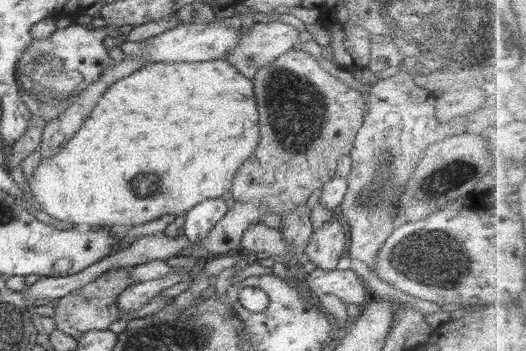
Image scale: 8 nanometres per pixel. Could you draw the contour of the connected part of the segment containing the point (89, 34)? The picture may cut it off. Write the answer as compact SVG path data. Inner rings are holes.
M72 23L66 28L57 28L53 33L46 37L45 39L32 39L32 43L25 51L21 58L17 60L16 63L16 75L27 75L29 69L37 71L37 63L45 63L47 59L43 57L61 57L63 61L63 67L67 67L67 77L69 73L83 73L85 77L81 77L81 83L87 87L90 83L100 78L100 75L107 69L111 67L116 61L111 59L109 56L109 51L105 48L103 44L103 39L107 35L113 36L117 39L121 39L121 33L119 31L119 26L103 26L93 29L87 29L87 25Z

